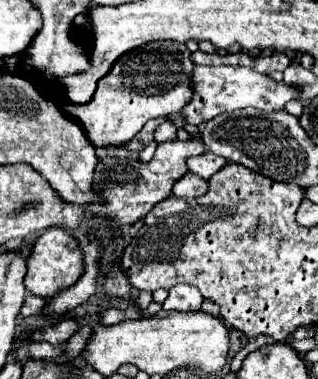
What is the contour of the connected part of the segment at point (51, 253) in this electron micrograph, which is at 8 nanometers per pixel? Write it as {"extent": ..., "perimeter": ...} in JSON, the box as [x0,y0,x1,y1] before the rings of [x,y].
{"extent":[24,229,84,299],"perimeter":[[[48,229],[34,243],[32,255],[28,257],[28,273],[24,277],[24,285],[32,295],[48,299],[58,289],[74,285],[82,273],[84,273],[84,253],[78,241],[66,229]]]}

